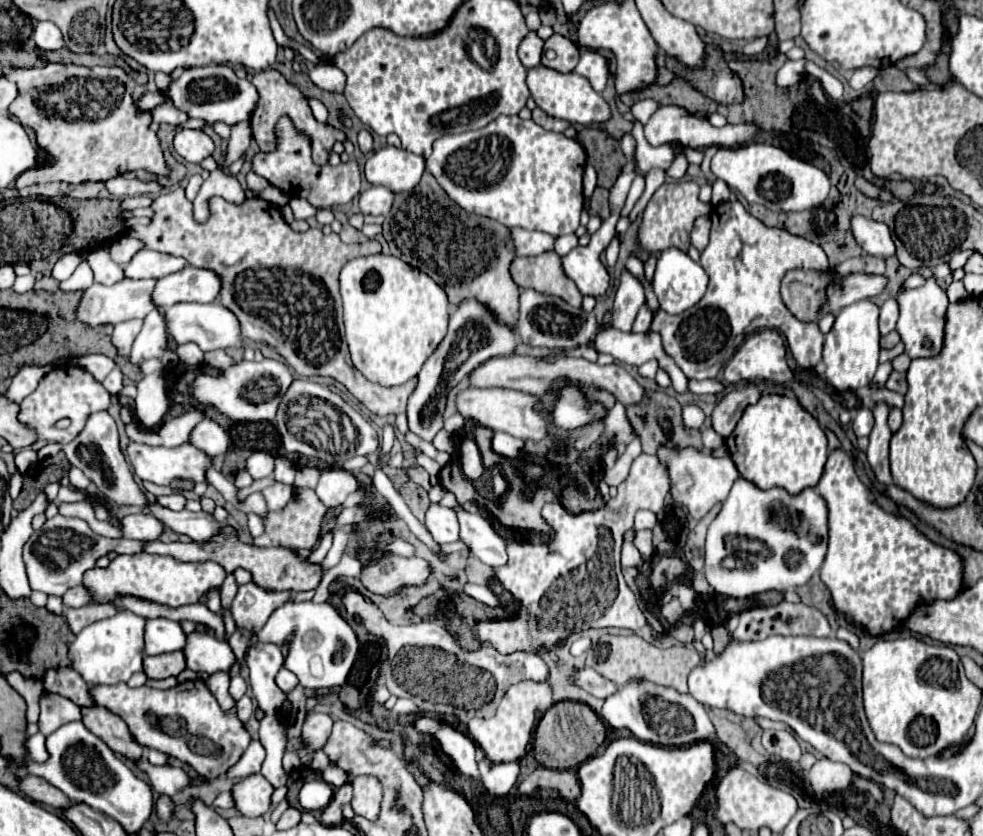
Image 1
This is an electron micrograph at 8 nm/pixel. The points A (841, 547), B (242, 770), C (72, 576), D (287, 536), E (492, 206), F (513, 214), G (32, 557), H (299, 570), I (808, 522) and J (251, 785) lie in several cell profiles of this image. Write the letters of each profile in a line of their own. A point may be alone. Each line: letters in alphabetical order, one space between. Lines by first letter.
A
B
C G
D
E F
H
I
J

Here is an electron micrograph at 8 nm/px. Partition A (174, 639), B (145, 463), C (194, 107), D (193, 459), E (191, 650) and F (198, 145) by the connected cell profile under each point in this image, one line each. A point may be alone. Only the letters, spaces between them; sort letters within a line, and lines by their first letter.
A
B D
C
E
F

